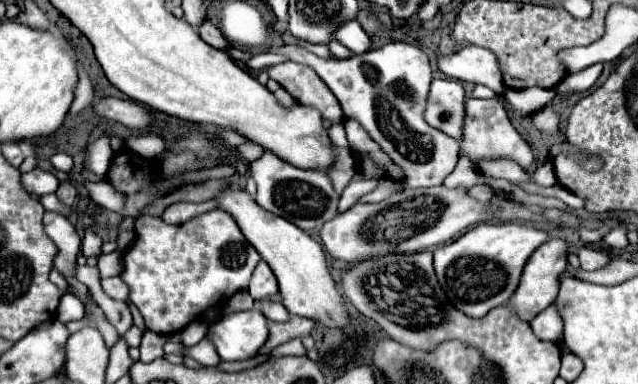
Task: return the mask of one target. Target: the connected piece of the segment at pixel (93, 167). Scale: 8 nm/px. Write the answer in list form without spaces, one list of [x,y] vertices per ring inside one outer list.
[[[99,136],[89,146],[89,170],[95,174],[105,174],[113,160],[113,150],[109,146],[109,136]]]

